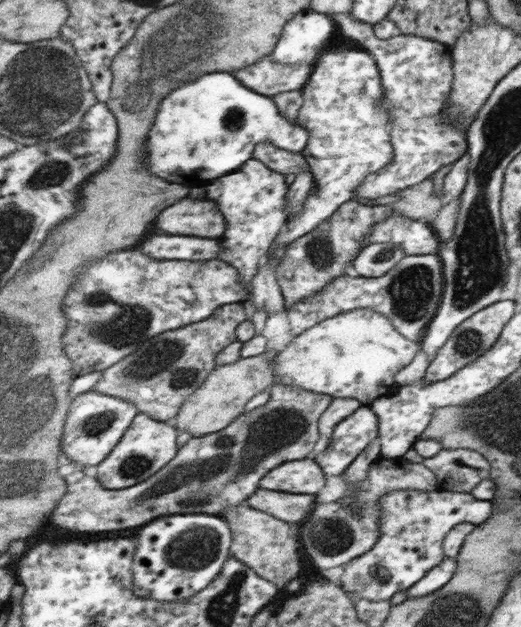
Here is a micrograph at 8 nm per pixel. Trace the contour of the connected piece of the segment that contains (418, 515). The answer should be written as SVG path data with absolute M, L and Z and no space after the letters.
M440 489L429 492L398 490L389 493L381 500L380 510L385 510L385 538L381 538L381 542L376 542L377 550L368 550L367 553L349 561L344 566L339 583L347 593L355 592L359 598L373 602L388 602L393 594L407 590L421 581L429 570L435 569L444 560L446 556L444 541L453 528L463 523L483 524L494 512L497 512L497 506L493 501L477 499L471 493L448 492Z

